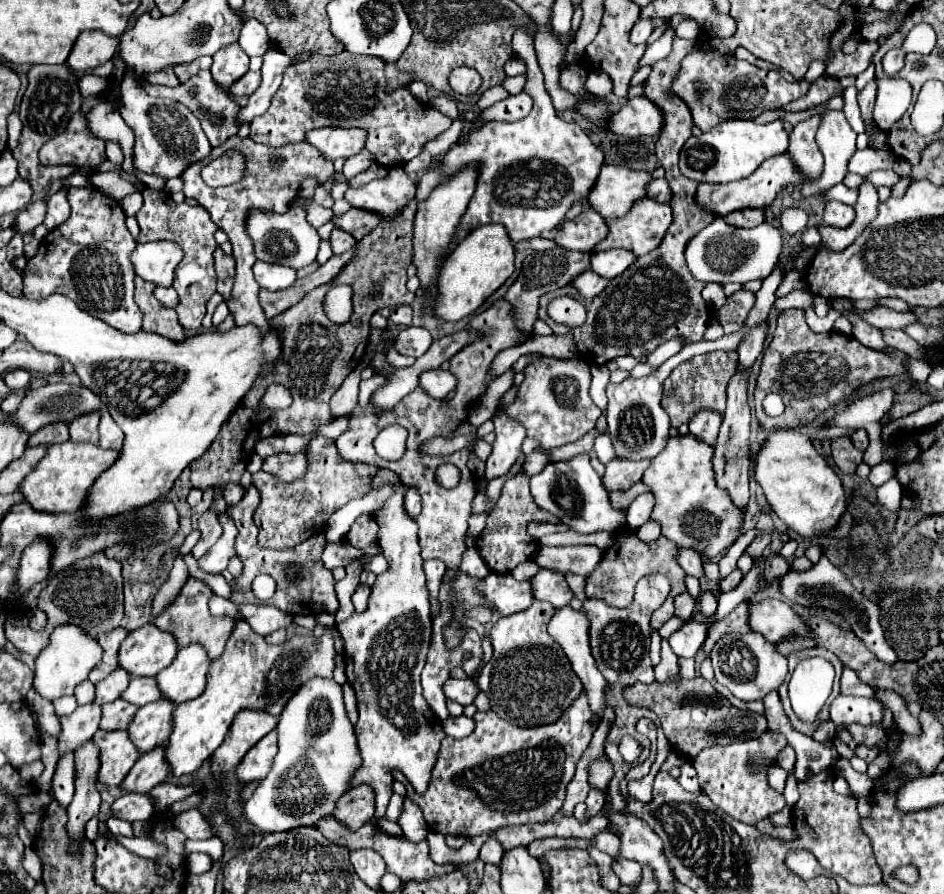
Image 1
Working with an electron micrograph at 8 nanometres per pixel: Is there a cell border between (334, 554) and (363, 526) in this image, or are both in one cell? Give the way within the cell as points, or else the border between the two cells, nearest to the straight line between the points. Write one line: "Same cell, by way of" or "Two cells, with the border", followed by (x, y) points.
Two cells, with the border (344, 539), (347, 542), (349, 542), (349, 544), (351, 544), (352, 547), (362, 549), (363, 551), (365, 551), (366, 554)

